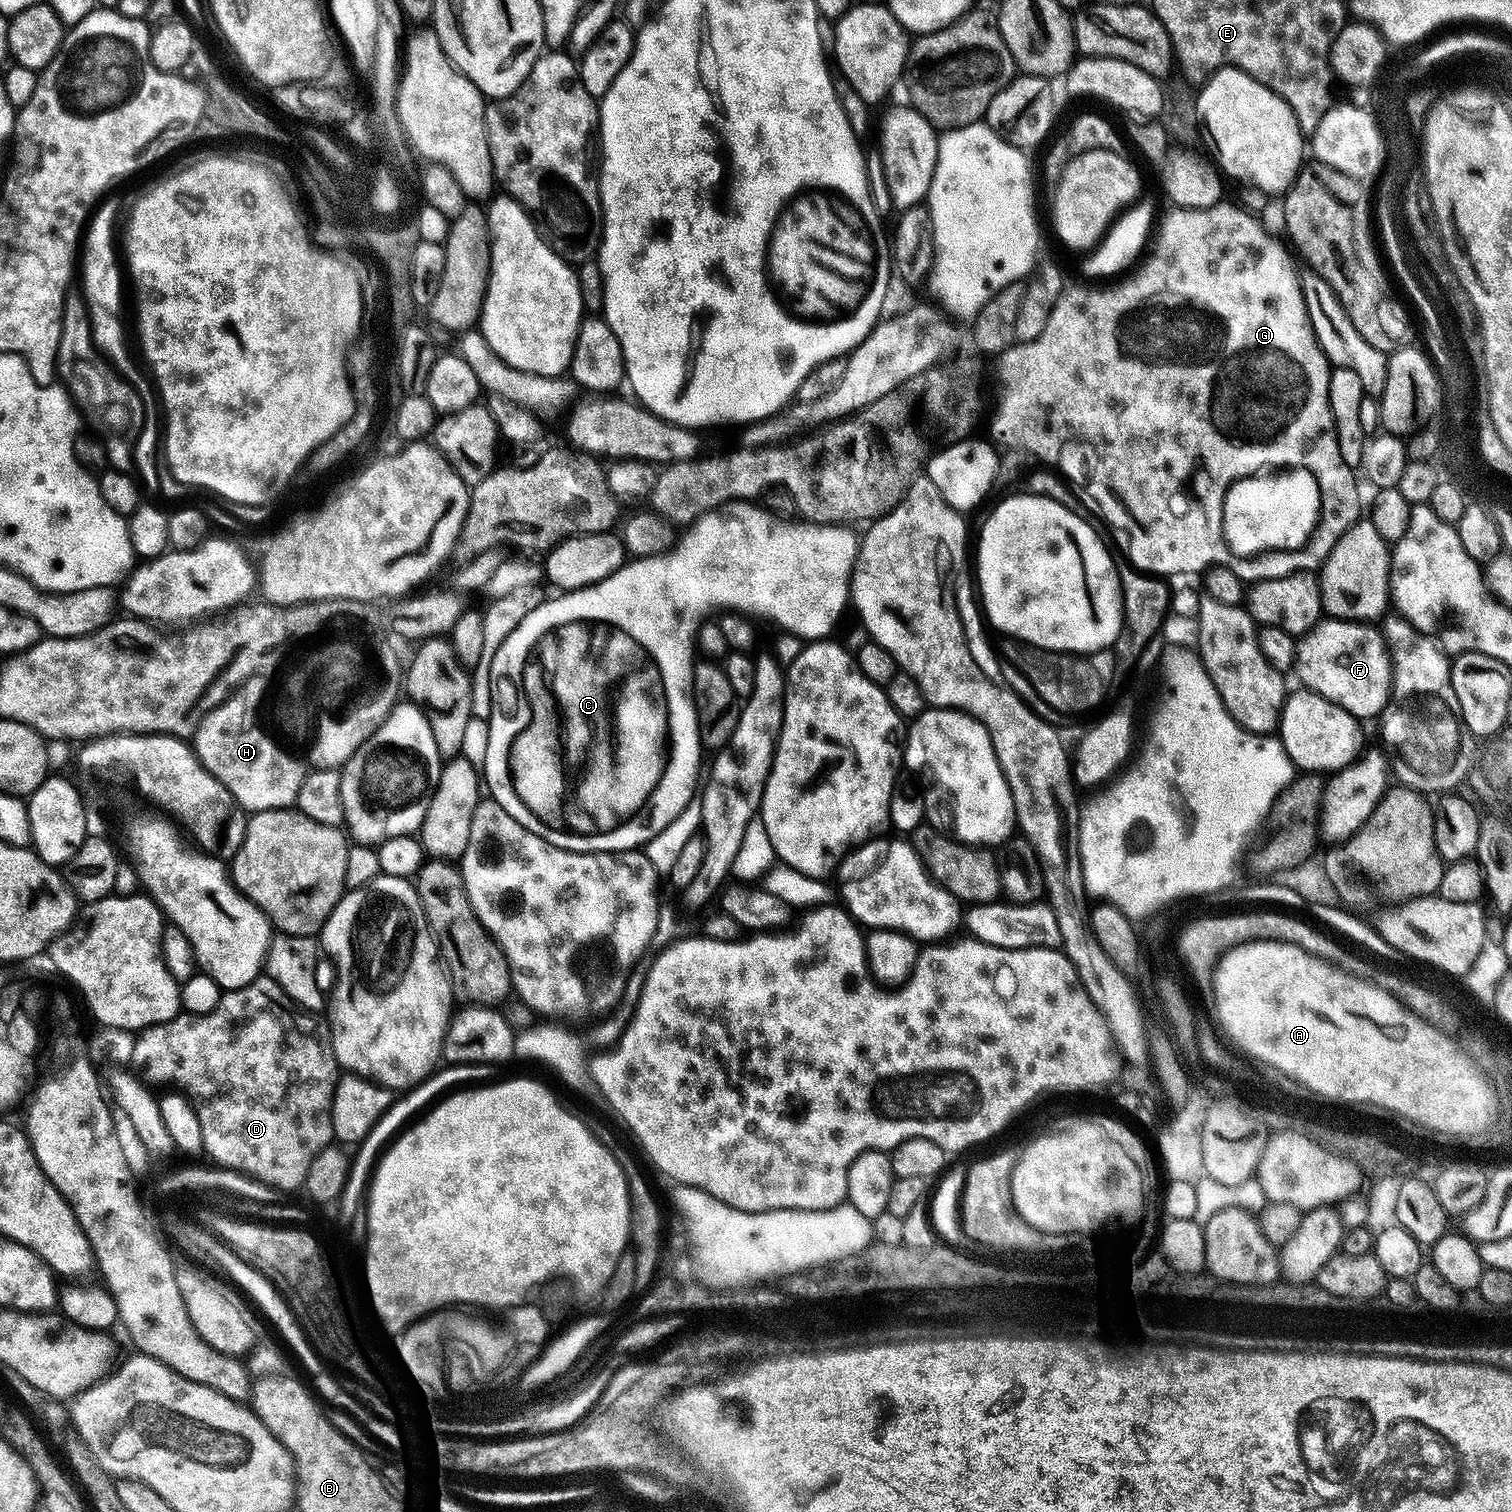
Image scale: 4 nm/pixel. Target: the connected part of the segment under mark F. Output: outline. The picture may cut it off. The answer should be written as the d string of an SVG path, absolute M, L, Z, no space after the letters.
M1321 619L1320 623L1299 637L1294 672L1295 675L1300 675L1300 680L1304 683L1301 685L1307 691L1317 692L1322 698L1342 706L1351 716L1357 718L1379 717L1388 705L1388 697L1392 694L1392 658L1387 644L1384 643L1384 633L1379 627L1368 622Z

